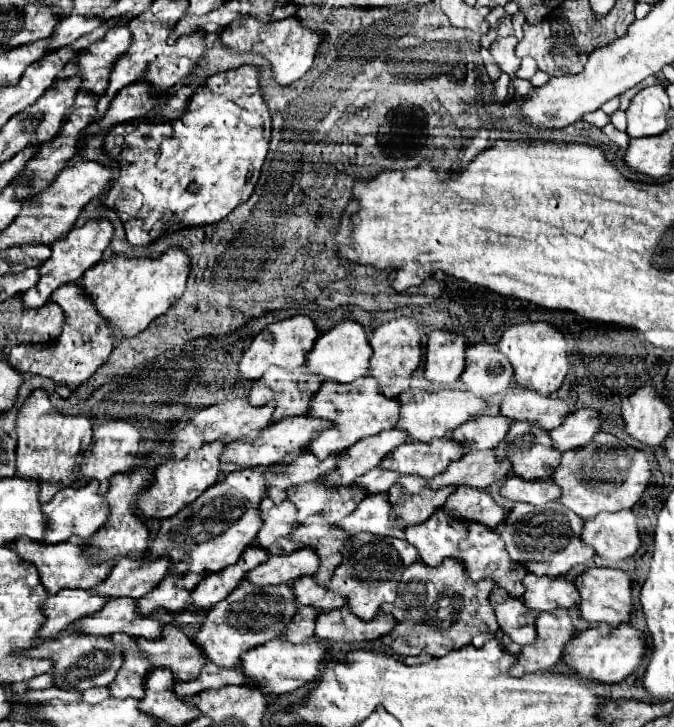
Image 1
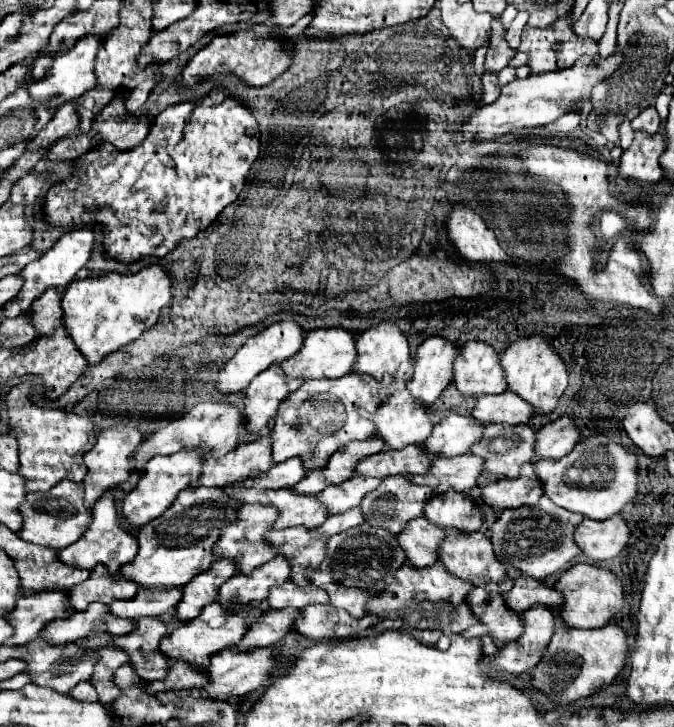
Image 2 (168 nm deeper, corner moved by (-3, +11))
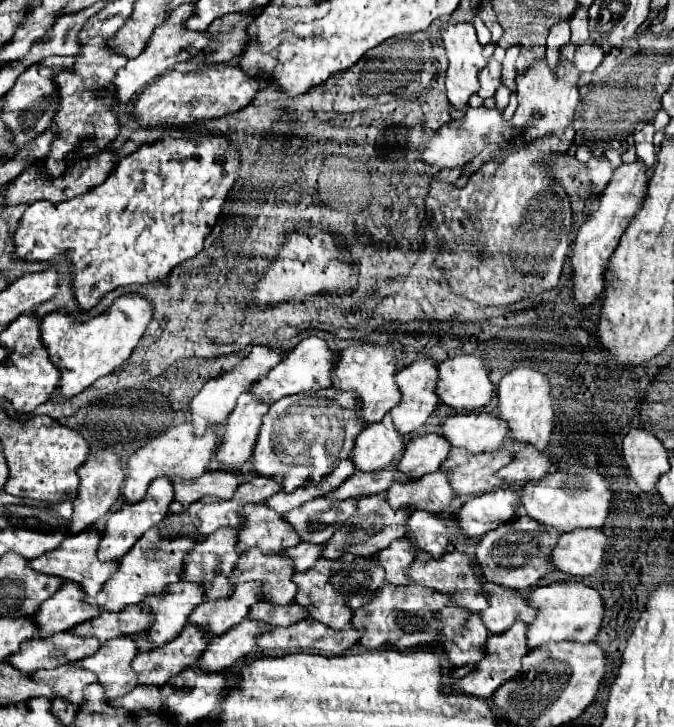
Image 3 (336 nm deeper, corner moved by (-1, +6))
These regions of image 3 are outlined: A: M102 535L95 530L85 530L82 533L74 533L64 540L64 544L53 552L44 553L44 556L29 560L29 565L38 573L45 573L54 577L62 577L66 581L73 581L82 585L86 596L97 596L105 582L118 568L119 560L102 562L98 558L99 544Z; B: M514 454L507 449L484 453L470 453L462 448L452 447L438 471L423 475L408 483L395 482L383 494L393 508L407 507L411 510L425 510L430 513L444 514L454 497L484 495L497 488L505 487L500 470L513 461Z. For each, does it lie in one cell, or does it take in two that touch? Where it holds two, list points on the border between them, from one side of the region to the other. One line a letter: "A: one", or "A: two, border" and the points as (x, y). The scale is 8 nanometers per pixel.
A: one
B: two, border (439, 468), (448, 473), (448, 482), (455, 496)

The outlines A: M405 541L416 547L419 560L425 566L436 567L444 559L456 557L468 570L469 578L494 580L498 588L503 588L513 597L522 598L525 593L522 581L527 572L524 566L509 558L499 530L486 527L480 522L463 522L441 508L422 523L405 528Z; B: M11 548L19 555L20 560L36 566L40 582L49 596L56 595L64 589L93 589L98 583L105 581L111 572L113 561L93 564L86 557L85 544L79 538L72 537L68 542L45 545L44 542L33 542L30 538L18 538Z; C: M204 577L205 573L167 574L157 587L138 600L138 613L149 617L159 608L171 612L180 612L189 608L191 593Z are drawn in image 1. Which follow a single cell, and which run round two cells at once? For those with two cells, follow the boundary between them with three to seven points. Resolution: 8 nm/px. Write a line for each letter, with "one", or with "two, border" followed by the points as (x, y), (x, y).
A: two, border (471, 522), (467, 533), (458, 544), (456, 556)
B: one
C: one

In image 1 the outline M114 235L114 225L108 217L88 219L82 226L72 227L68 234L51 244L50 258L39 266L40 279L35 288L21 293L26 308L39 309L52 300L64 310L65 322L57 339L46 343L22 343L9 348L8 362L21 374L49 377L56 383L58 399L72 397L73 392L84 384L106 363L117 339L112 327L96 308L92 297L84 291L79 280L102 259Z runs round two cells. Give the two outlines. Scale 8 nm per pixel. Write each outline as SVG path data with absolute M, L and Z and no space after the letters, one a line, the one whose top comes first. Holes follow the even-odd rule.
M96 217L88 219L82 226L72 227L68 234L51 244L50 258L39 266L40 279L35 288L27 289L21 293L26 308L39 309L50 300L53 291L58 287L67 286L67 283L75 283L83 275L96 266L102 259L106 248L110 246L114 235L114 225L108 217Z
M79 281L67 283L58 287L50 296L61 310L64 310L65 322L57 339L46 343L22 343L9 348L8 362L21 374L34 374L49 377L56 383L55 392L58 399L72 397L73 392L84 384L91 376L106 363L117 339L113 335L112 327L96 308L92 297L84 291Z

